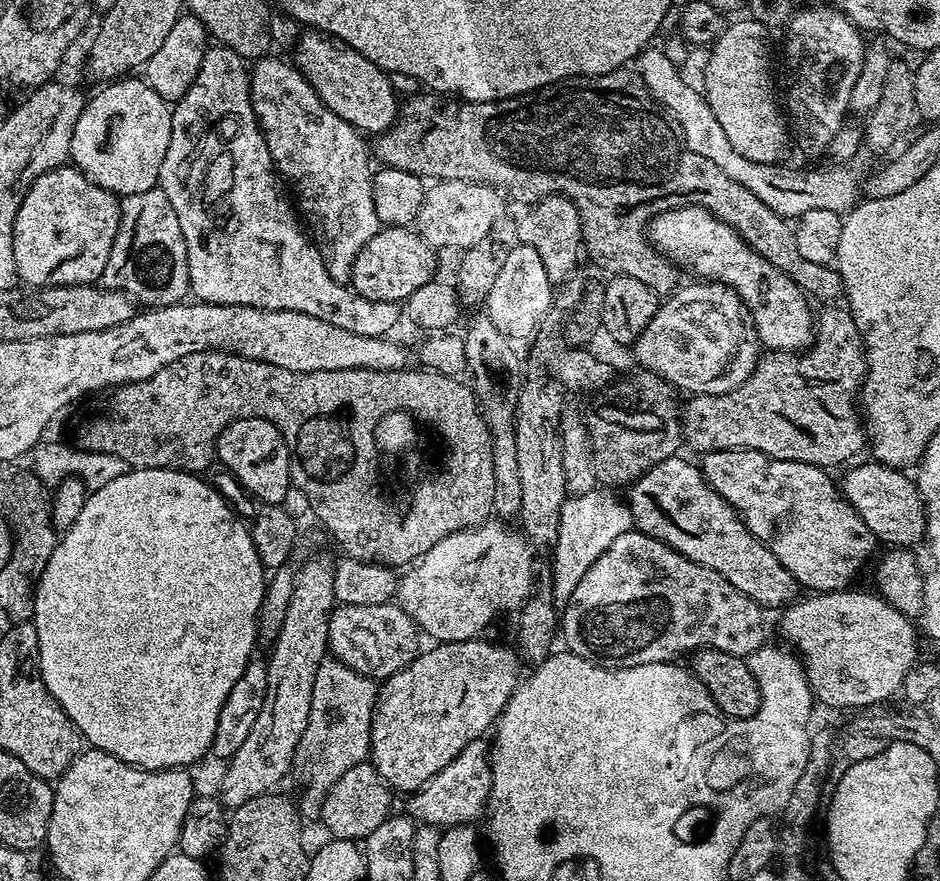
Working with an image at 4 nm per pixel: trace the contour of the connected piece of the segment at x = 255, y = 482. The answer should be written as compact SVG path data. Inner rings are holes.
M251 416L230 422L216 439L216 460L257 500L264 504L285 503L292 488L290 456L282 434L268 420Z

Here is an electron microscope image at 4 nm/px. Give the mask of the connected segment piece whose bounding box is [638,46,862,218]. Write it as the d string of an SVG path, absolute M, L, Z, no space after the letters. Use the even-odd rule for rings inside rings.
M649 46L640 53L638 57L640 77L646 82L652 96L671 111L672 116L682 126L686 142L694 151L702 154L702 158L710 158L710 162L714 162L714 166L719 166L727 176L734 178L734 182L746 186L746 190L750 190L758 198L762 198L762 202L766 202L766 206L770 206L770 210L774 210L774 214L785 218L797 218L808 210L832 210L847 214L856 207L862 193L860 193L860 180L851 172L851 167L823 166L824 168L808 168L805 172L799 172L796 168L783 168L785 165L780 162L759 164L752 162L750 158L742 158L742 154L738 154L738 150L734 150L734 146L730 146L730 141L722 130L722 122L718 122L718 118L714 118L714 110L710 110L708 101L704 99L703 91L699 87L691 88L684 81L683 74L680 73L683 71L668 57L667 51L663 47L661 49L656 47Z

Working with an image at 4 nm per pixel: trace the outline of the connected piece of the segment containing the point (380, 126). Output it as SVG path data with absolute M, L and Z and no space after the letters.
M304 30L299 33L294 48L294 63L318 98L338 118L350 122L361 133L379 134L395 124L398 117L398 99L392 89L393 77L387 72L376 72L378 65L370 62L356 48L343 40L333 39L329 33L319 30Z

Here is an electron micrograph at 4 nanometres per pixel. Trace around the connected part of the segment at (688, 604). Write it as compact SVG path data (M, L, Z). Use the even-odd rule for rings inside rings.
M633 530L622 534L620 537L611 542L610 548L588 570L580 582L577 589L574 590L573 596L562 608L562 640L566 643L567 651L585 656L587 660L595 660L597 664L605 665L609 668L629 668L630 666L642 666L643 664L653 664L654 662L662 662L663 664L675 661L676 656L691 654L697 648L713 648L714 650L726 650L726 654L734 654L735 656L749 657L752 652L758 650L766 644L764 638L764 616L761 605L754 603L746 594L742 594L742 590L738 590L734 586L730 586L730 582L726 582L726 578L722 578L722 574L718 574L714 570L710 570L706 566L702 566L698 562L694 562L690 558L686 558L678 550L674 550L668 544L663 544L658 538L648 536L646 533Z

